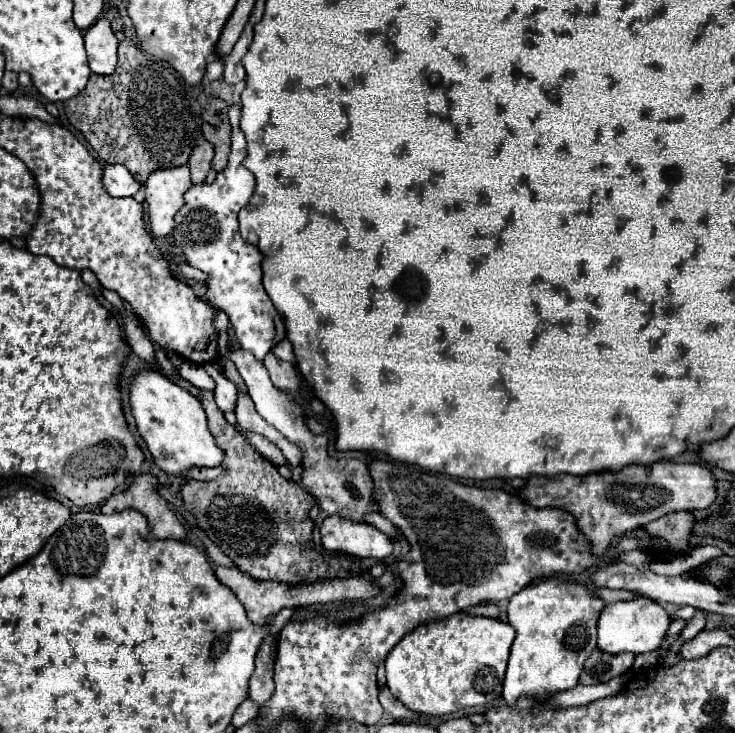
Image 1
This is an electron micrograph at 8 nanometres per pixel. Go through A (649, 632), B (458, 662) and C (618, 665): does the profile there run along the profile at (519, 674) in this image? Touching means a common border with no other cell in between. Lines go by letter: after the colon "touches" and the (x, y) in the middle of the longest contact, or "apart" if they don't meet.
A: touches (596, 624)
B: touches (509, 654)
C: touches (583, 665)

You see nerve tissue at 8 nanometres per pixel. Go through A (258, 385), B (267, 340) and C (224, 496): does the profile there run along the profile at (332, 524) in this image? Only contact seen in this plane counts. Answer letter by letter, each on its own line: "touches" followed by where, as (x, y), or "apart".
A: touches (346, 518)
B: apart
C: touches (349, 555)

